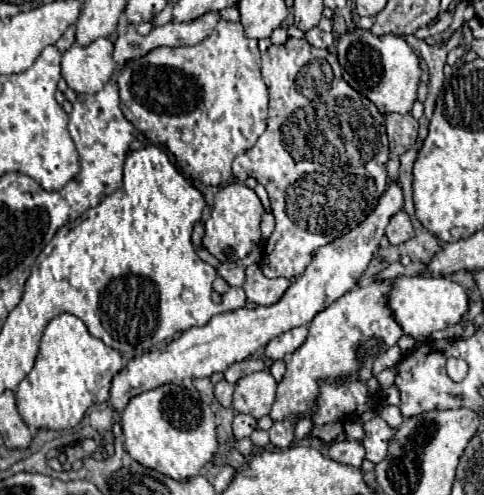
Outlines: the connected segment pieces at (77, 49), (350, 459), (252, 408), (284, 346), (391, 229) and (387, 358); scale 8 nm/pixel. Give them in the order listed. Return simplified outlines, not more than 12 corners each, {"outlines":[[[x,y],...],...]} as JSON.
{"outlines":[[[98,38],[62,56],[74,92],[96,94],[112,78],[114,44]],[[356,440],[332,442],[330,458],[360,468],[364,446]],[[268,370],[236,382],[232,408],[262,418],[276,396]],[[308,328],[272,338],[266,346],[268,360],[286,360],[302,346]],[[404,210],[396,212],[386,226],[386,238],[398,246],[414,236]],[[392,346],[376,360],[374,372],[394,366],[402,358],[400,348]]]}

